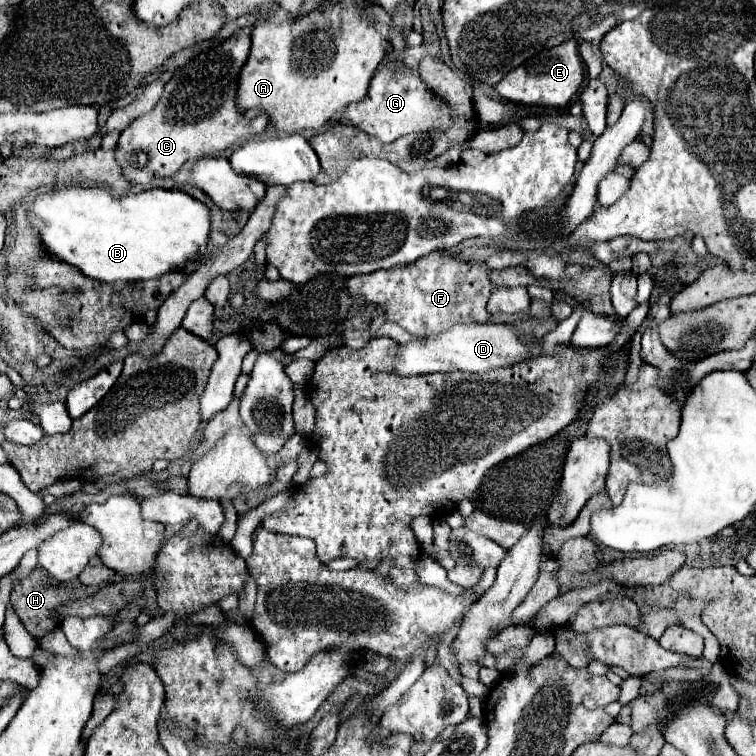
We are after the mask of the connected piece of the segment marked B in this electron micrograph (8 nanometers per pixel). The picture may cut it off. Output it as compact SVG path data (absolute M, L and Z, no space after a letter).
M63 186L51 192L41 192L29 202L29 222L39 230L41 242L51 256L79 268L85 276L101 282L137 282L159 278L167 272L181 270L207 250L211 232L209 208L181 190L153 188L133 196L115 198L105 188Z

